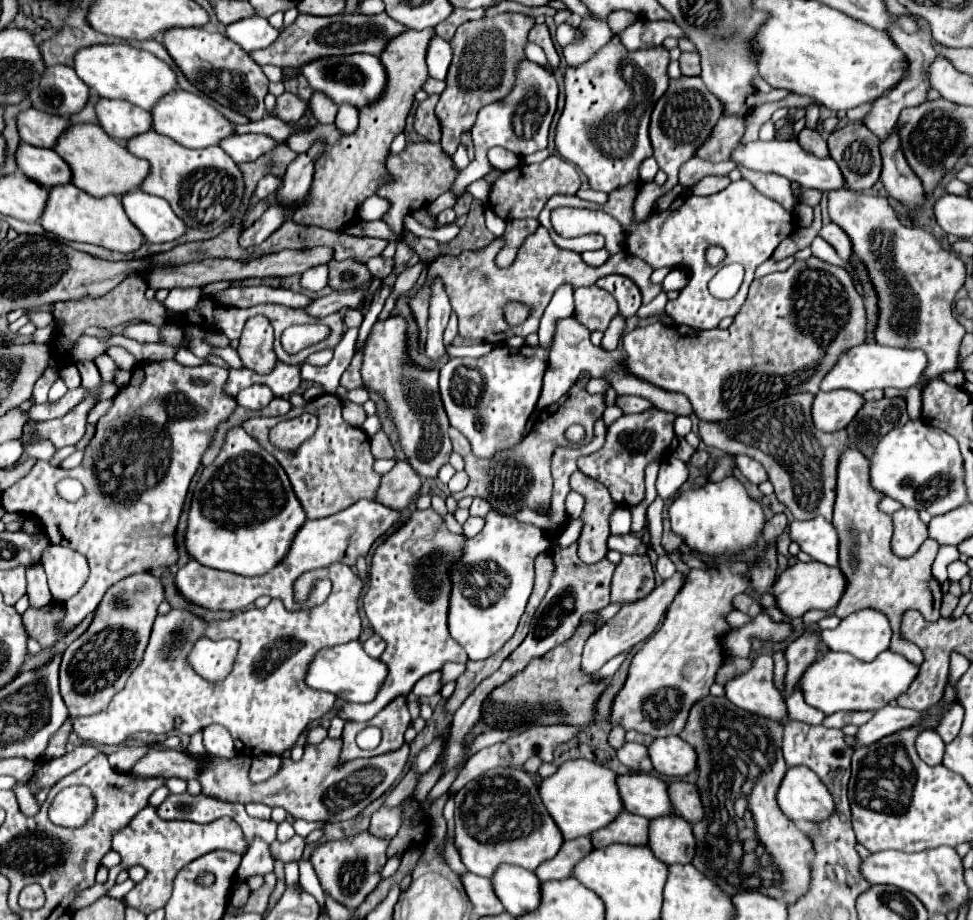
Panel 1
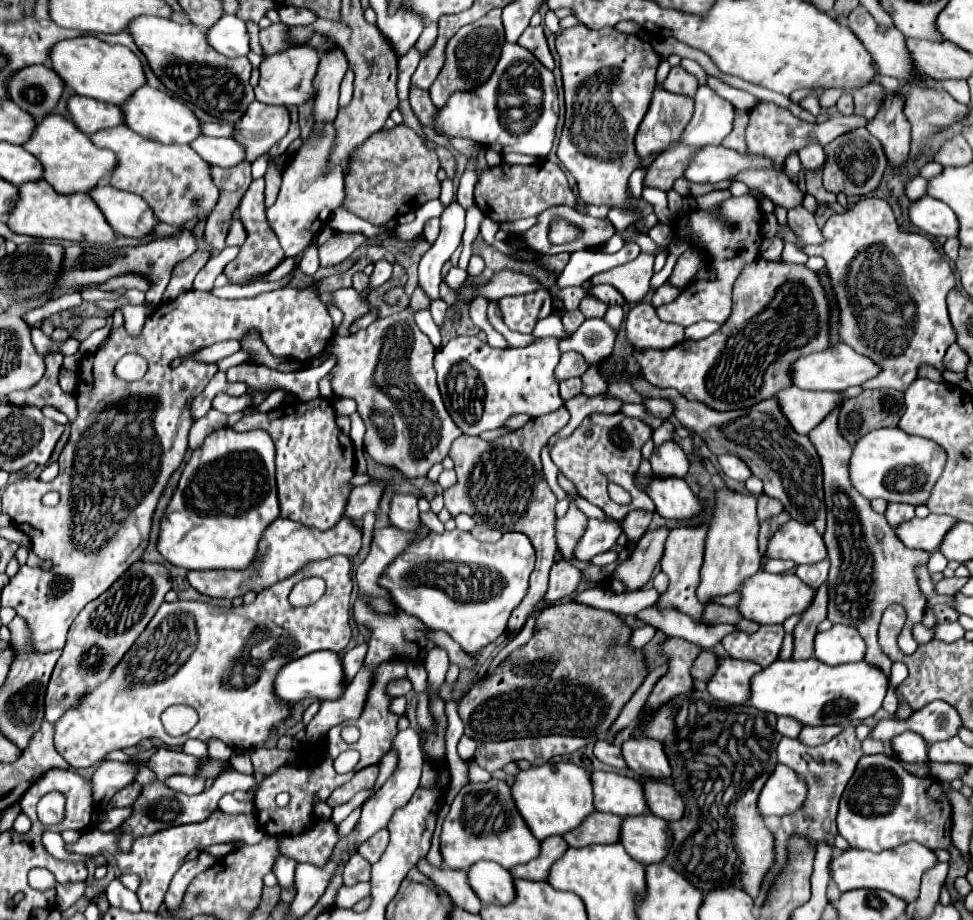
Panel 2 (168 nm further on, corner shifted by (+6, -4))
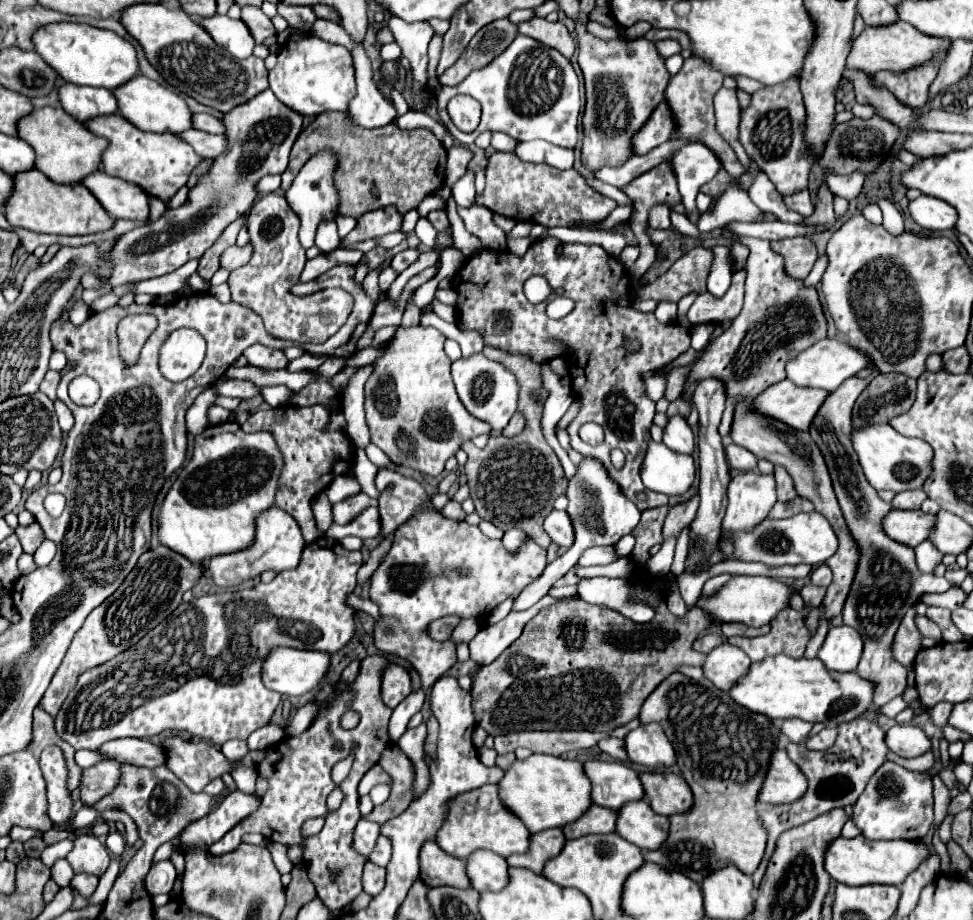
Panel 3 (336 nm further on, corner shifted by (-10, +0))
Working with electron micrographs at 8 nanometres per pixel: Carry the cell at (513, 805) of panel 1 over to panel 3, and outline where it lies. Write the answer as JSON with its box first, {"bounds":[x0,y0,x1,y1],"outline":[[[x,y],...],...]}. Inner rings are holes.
{"bounds":[436,784,530,860],"outline":[[[486,784],[472,792],[466,792],[464,796],[458,796],[450,804],[448,820],[444,822],[444,828],[440,828],[436,842],[438,846],[460,858],[466,860],[474,850],[492,850],[500,856],[512,856],[512,854],[526,854],[530,848],[530,830],[524,826],[524,822],[512,814],[500,800],[498,784]]]}

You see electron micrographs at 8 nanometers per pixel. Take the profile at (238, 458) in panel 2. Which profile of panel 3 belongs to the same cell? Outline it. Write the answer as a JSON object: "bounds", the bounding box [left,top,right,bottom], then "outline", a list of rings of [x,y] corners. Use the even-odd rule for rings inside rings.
{"bounds":[158,422,284,564],"outline":[[[224,422],[208,426],[204,434],[196,436],[194,456],[182,468],[170,492],[164,498],[158,516],[158,538],[164,546],[186,556],[194,564],[204,564],[212,556],[240,552],[250,548],[256,540],[256,518],[274,506],[278,480],[282,474],[284,458],[270,432],[246,434],[238,422]]]}

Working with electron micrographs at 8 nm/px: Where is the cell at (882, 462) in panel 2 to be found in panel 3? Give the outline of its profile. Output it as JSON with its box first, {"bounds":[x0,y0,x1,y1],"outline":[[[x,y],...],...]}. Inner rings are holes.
{"bounds":[854,424,932,492],"outline":[[[872,424],[864,430],[854,432],[854,446],[860,460],[860,466],[876,490],[892,490],[892,492],[906,492],[922,488],[928,476],[932,474],[932,446],[920,438],[908,438],[896,432],[888,424]]]}

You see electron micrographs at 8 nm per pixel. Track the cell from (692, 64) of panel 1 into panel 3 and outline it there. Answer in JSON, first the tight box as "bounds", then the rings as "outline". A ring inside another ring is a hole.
{"bounds":[666,56,746,178],"outline":[[[692,56],[692,58],[684,60],[682,70],[676,76],[670,78],[670,84],[666,88],[666,100],[668,100],[670,108],[672,108],[672,112],[676,114],[676,122],[678,122],[676,136],[696,136],[696,138],[700,138],[708,148],[712,148],[716,152],[716,156],[720,156],[720,160],[724,164],[724,170],[730,176],[738,178],[738,176],[742,176],[746,172],[744,166],[738,162],[732,148],[724,140],[720,140],[720,136],[716,136],[716,132],[712,132],[712,128],[714,128],[712,98],[720,90],[722,80],[724,80],[722,72],[710,68],[702,58]]]}

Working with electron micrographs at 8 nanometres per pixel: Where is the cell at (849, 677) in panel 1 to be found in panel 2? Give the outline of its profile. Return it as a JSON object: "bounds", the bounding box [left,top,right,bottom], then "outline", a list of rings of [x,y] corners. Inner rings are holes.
{"bounds":[750,660,888,726],"outline":[[[776,660],[750,680],[750,706],[774,716],[792,716],[802,726],[836,724],[846,726],[854,720],[874,716],[884,702],[888,678],[874,666],[856,662],[828,666],[820,660]]]}

